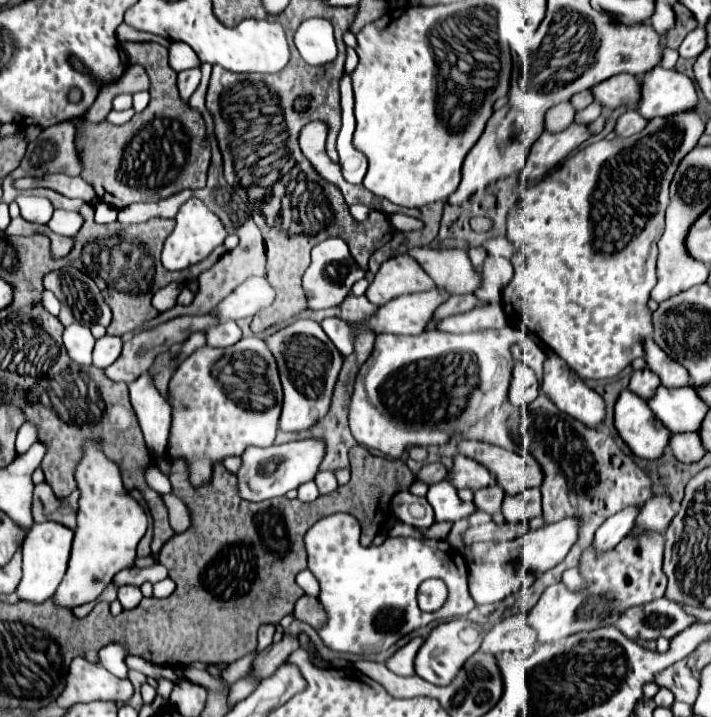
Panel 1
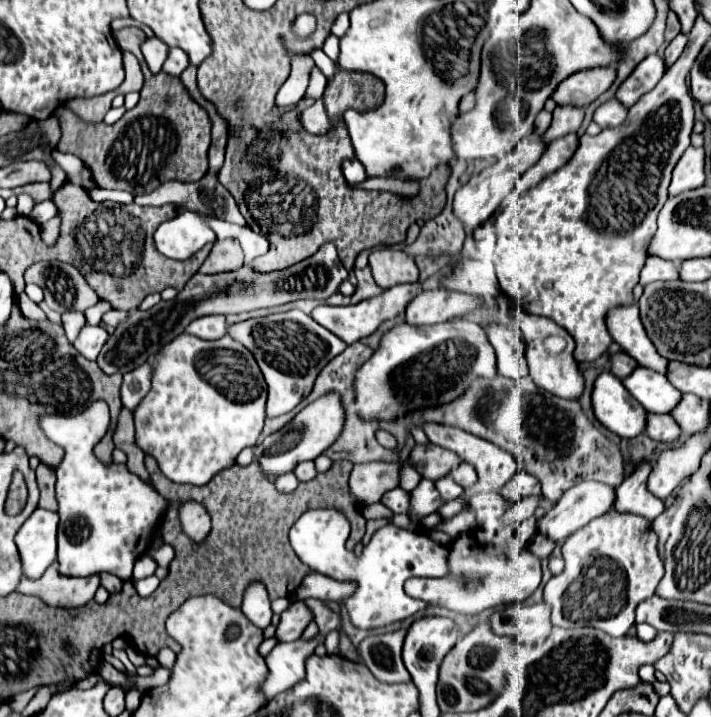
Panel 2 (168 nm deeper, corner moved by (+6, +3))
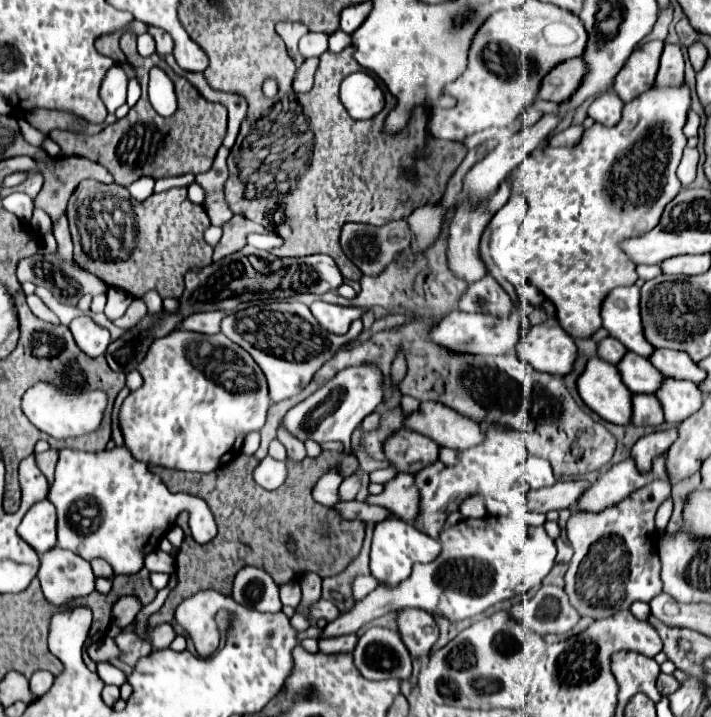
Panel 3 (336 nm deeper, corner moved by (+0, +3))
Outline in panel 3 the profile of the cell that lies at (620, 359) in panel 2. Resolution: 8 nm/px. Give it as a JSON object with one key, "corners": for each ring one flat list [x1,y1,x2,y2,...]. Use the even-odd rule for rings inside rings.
{"corners":[[612,336,598,344,598,356,600,356,602,360,606,360,606,362,612,362,614,366,620,362,620,358,624,358,626,352,628,352,628,350,626,350,616,338,612,338]]}

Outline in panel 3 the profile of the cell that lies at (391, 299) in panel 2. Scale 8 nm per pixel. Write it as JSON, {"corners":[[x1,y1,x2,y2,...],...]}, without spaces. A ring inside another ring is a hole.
{"corners":[[314,302,310,306,314,318,320,322,322,328,334,332,334,334,344,334,350,330,350,324,358,318,364,318,366,308,354,308,354,306,336,306,336,304,326,304,326,302]]}

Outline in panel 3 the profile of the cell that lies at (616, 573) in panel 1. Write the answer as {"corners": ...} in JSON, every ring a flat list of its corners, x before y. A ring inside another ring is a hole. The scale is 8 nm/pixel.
{"corners":[[656,480,600,514,576,512,570,516,566,536,574,556,564,574,564,592,580,616,610,618,628,610,636,600,650,602,662,592,654,514,668,496,670,484]]}

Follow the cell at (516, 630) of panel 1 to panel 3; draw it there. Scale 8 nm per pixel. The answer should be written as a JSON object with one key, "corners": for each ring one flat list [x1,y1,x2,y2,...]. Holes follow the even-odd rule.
{"corners":[[540,586,532,596,516,604,510,614,536,634,564,634,580,620,578,612,568,604,568,596,558,586]]}

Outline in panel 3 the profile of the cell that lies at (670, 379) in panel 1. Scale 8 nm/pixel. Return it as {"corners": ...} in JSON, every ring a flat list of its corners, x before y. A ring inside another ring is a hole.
{"corners":[[638,286,616,288,602,302,604,328,620,340,628,350,650,358,654,346,644,338,644,326,640,322,640,290]]}

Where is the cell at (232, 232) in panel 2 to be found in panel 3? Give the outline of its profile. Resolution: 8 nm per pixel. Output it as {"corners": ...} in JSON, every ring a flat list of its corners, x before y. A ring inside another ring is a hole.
{"corners":[[196,182,188,186,188,194,190,194,190,202,194,202,194,204,198,204,198,206,204,206,206,194,204,194,204,188,200,188]]}

